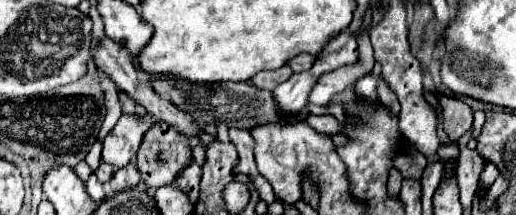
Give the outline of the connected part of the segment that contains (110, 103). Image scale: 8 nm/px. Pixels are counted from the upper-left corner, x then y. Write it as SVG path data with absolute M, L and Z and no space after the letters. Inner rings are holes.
M98 69L98 78L104 89L104 104L107 114L98 134L98 140L102 143L107 134L113 129L122 115L121 105L115 83L102 71Z

